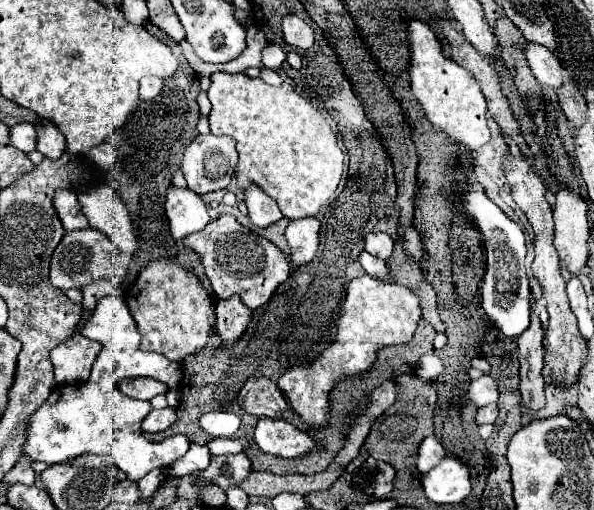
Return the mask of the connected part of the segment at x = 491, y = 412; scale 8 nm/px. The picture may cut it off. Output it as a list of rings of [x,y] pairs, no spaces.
[[[491,403],[491,405],[485,405],[483,409],[477,411],[477,423],[483,425],[483,423],[493,423],[497,419],[497,405]]]

